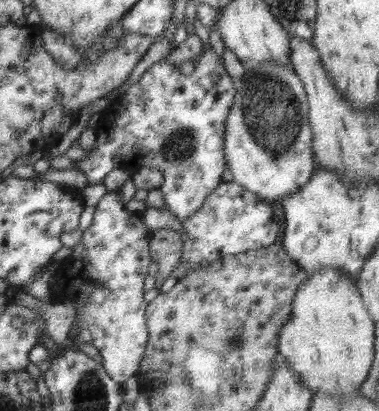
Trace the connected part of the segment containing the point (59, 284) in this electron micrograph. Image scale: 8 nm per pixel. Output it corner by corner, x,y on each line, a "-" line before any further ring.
107,191
95,206
92,223
83,231
81,241
71,248
71,255
61,261
61,265
53,275
55,284
49,290
51,304
73,303
75,307
73,339
95,346
107,375
123,385
125,380
136,375
149,339
145,318
148,304
143,299
145,295
143,281
152,264
149,243
153,234
151,228
143,222
143,215
127,212
118,191

